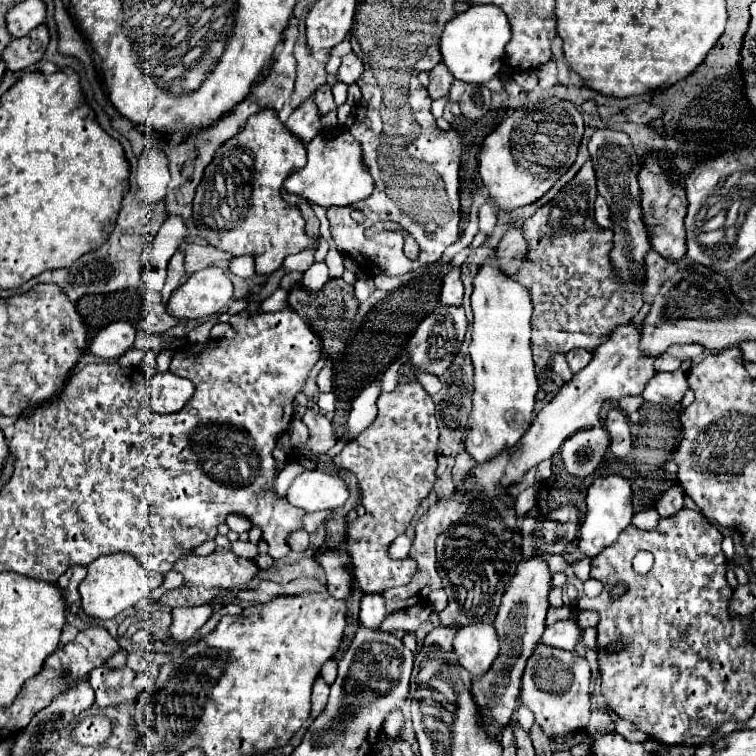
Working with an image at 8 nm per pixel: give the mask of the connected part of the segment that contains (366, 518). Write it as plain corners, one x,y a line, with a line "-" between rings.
412,377
396,387
392,393
380,393
378,401
378,415
376,421
372,421
372,425
360,433
360,437
356,437
356,441
350,441
336,457
334,463
342,469
348,469
356,475
360,489
362,489
362,505
366,507
366,513
362,517
358,517
354,521
354,525
350,525
348,531
348,555
352,557
354,563
354,575
356,575
356,583
360,585
364,595
382,595
384,589
390,587
402,587
408,585
408,581
414,577
416,573
416,561
412,561
412,557
400,559
400,561
392,561
388,559
388,545
402,535
412,517
416,515
416,511
420,509
422,501
432,493
434,489
434,481
436,481
436,447
438,447
438,423
436,423
436,409
434,409
434,401
432,397
426,393
426,389
422,389
422,385
418,381
414,381

